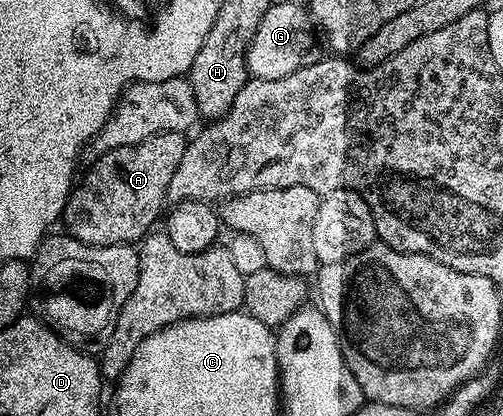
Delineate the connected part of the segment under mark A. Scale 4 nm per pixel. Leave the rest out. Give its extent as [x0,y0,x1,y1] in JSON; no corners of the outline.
[62,131,189,247]

